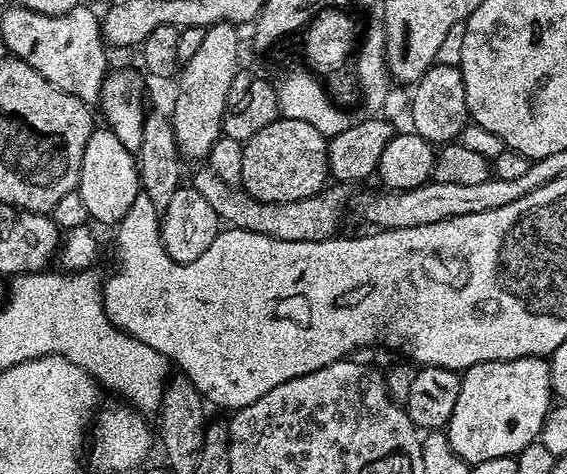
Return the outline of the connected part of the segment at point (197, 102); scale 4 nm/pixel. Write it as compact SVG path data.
M212 24L201 38L201 47L182 65L178 73L179 93L175 96L175 109L170 109L172 129L175 131L179 155L188 160L202 161L209 154L213 142L223 131L225 102L229 98L229 86L241 71L239 64L239 32L234 24Z

